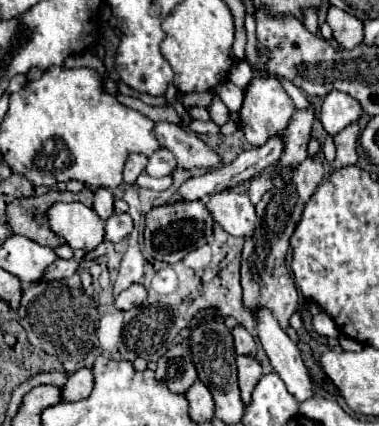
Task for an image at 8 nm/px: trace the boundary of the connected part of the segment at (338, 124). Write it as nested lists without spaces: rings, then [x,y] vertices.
[[[332,91],[326,95],[324,103],[322,103],[322,109],[320,109],[320,121],[326,129],[326,133],[330,135],[336,135],[338,131],[342,131],[346,125],[350,125],[352,121],[360,119],[362,117],[362,107],[360,103],[342,93],[342,91]]]

